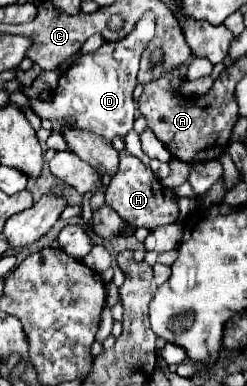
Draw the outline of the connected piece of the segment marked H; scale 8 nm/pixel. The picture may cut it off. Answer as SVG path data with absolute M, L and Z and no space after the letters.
M126 150L120 152L120 168L106 190L106 204L114 208L134 228L146 226L154 230L156 226L172 224L178 218L178 206L176 206L176 198L172 196L172 190L164 188L158 182L152 168L140 162L136 156L128 154Z

